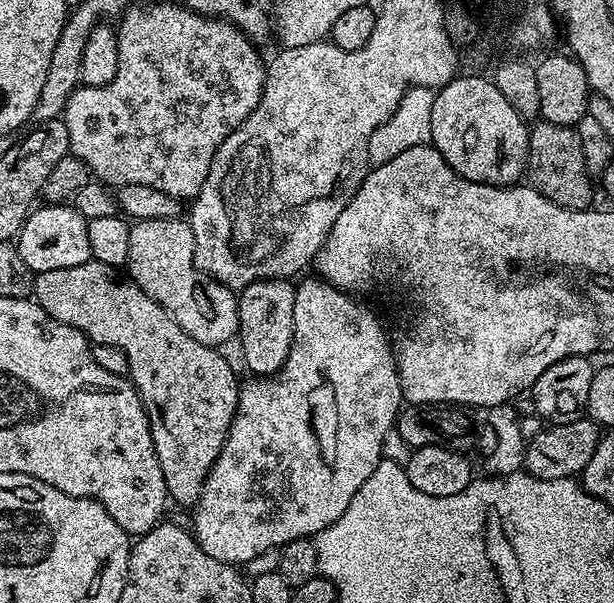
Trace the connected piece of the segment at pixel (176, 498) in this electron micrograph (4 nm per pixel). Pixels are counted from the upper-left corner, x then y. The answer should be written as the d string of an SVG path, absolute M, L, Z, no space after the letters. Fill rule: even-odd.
M94 260L85 264L77 264L73 268L53 268L49 272L41 272L34 275L33 282L36 287L39 285L39 291L34 291L33 298L41 308L45 308L45 312L49 312L49 316L53 316L53 320L61 320L61 324L69 324L74 330L81 331L86 336L88 343L94 344L96 347L112 346L115 349L119 349L127 357L127 374L143 402L143 407L149 420L151 435L153 436L153 448L157 452L157 460L161 464L161 472L165 472L167 497L174 505L176 502L179 506L191 508L194 507L195 501L198 500L199 493L203 487L203 481L209 476L209 472L225 444L229 428L233 424L233 416L237 412L237 404L239 403L239 387L241 382L240 379L235 379L238 378L237 371L229 367L228 364L225 364L225 360L219 355L216 347L206 346L197 340L193 340L193 336L189 336L189 332L182 330L177 324L177 320L173 320L169 316L169 312L165 312L165 308L161 308L161 304L153 301L141 287L131 281L130 277L123 275L122 278L119 274L122 273L116 267L109 264L101 264Z

